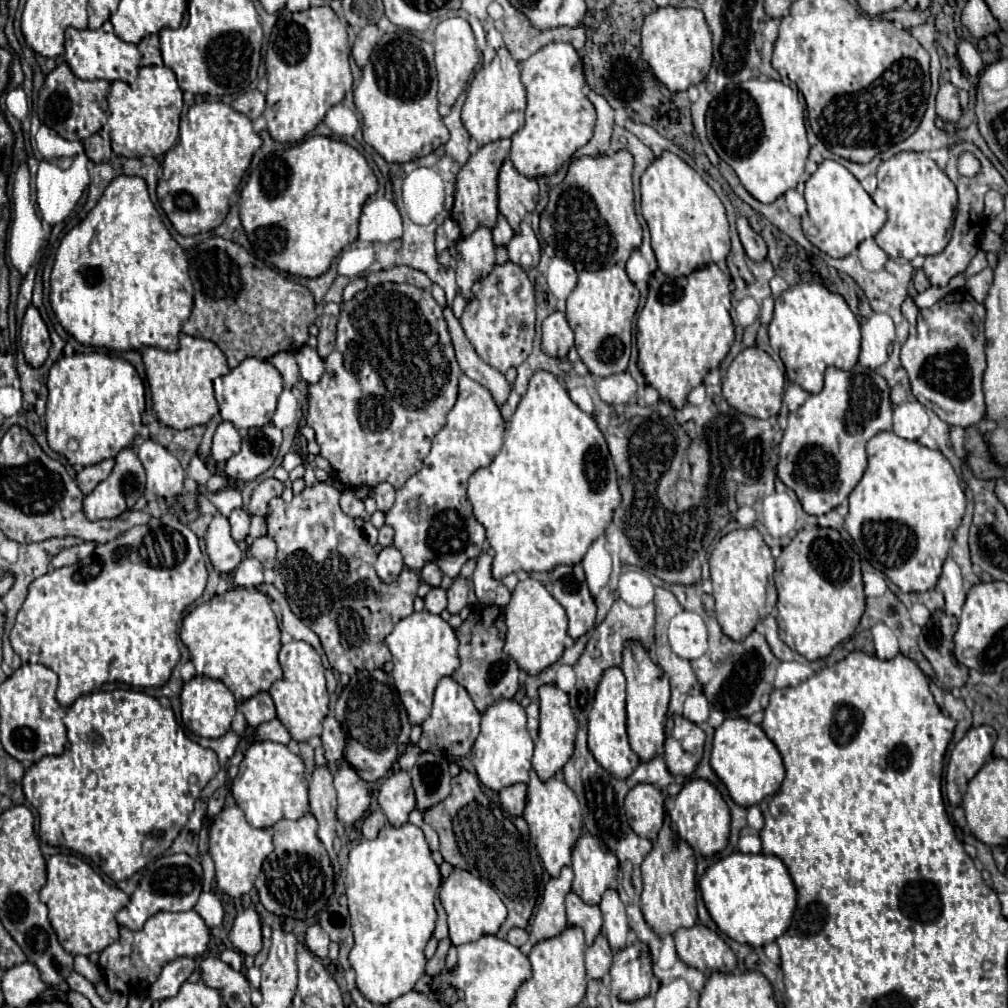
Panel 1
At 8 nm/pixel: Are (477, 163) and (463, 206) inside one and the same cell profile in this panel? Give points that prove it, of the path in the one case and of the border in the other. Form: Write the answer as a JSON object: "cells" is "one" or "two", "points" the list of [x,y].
{"cells":"one","points":[[475,180],[462,185],[466,205]]}

